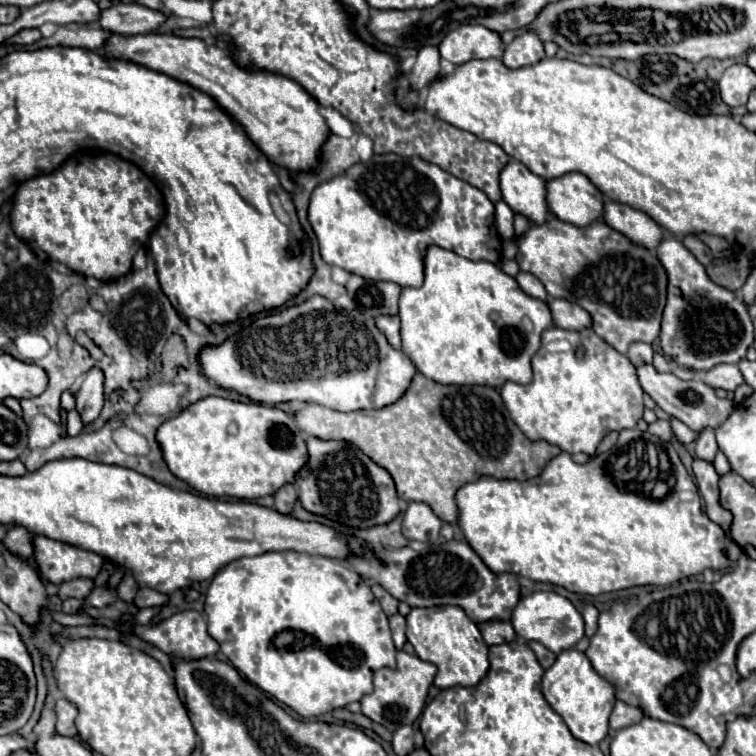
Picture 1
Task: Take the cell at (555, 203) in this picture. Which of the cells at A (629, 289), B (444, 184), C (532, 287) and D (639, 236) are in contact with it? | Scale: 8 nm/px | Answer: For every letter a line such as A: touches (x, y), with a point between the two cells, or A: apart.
A: touches (574, 223)
B: apart
C: apart
D: touches (600, 208)

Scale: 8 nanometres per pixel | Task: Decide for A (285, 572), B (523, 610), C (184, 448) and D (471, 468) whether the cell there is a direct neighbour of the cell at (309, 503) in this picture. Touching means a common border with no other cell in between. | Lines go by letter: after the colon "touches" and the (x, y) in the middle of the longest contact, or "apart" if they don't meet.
A: apart
B: apart
C: touches (304, 461)
D: touches (365, 455)

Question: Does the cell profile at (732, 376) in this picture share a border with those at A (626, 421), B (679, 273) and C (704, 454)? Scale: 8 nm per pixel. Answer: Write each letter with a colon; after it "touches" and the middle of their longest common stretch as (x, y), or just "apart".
A: apart
B: touches (716, 365)
C: apart

